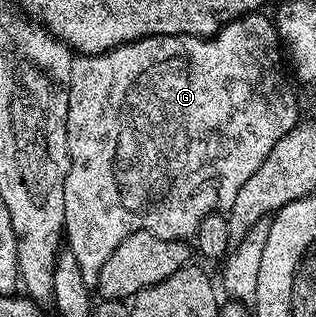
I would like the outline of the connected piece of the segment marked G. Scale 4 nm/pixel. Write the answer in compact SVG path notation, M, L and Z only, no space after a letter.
M144 36L140 40L131 40L128 44L120 44L117 48L110 49L109 52L100 52L96 56L80 54L73 59L72 69L70 70L70 82L68 83L68 113L66 114L66 134L68 135L68 173L66 174L66 186L64 187L64 236L66 237L66 248L74 254L74 258L78 260L78 267L82 272L82 279L86 282L86 286L92 290L95 289L98 282L98 274L102 270L102 266L106 262L106 258L110 258L110 254L114 254L114 250L118 250L120 243L130 234L135 232L149 232L158 238L166 238L167 240L187 241L189 238L195 237L198 230L198 222L202 222L202 218L208 216L209 212L217 207L226 210L234 202L234 194L238 194L240 187L246 182L246 178L250 178L250 174L254 174L254 170L258 170L258 166L262 166L262 162L270 154L270 150L274 150L274 146L279 140L285 136L291 128L296 127L298 123L298 115L296 116L296 92L290 80L280 80L280 92L284 92L284 104L272 104L272 108L248 108L248 100L232 100L232 88L228 88L228 84L216 84L216 80L204 80L204 68L208 68L208 64L204 64L204 60L208 60L208 52L216 52L216 48L204 48L204 56L200 56L200 48L192 48L192 36Z

